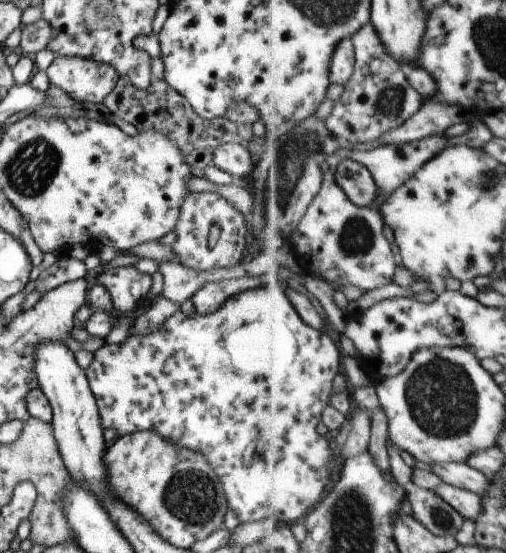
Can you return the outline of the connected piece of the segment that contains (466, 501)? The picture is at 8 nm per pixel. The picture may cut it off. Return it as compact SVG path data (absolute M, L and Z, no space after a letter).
M444 483L434 491L460 511L465 518L477 521L485 511L482 495L471 490Z

